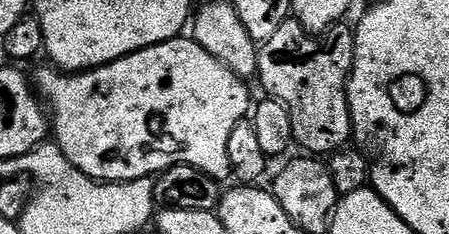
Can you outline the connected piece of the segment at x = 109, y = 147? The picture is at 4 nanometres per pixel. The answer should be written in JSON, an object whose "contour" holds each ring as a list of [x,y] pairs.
{"contour":[[[178,37],[166,43],[160,43],[154,47],[131,53],[127,57],[117,59],[114,63],[94,67],[92,71],[62,73],[60,70],[45,67],[38,69],[37,79],[35,75],[35,90],[42,100],[48,103],[49,99],[52,138],[61,147],[62,153],[66,155],[71,165],[77,166],[87,177],[100,180],[103,183],[125,183],[133,182],[137,178],[153,177],[160,172],[169,170],[171,167],[184,165],[194,167],[196,171],[207,173],[218,181],[225,181],[225,178],[227,180],[230,178],[231,172],[227,161],[227,141],[231,137],[231,129],[235,129],[235,125],[239,125],[239,121],[250,114],[249,91],[245,88],[248,86],[246,80],[241,79],[235,73],[231,73],[231,69],[227,69],[227,65],[215,61],[215,57],[211,57],[211,53],[207,53],[207,49],[203,49],[193,38]]]}

